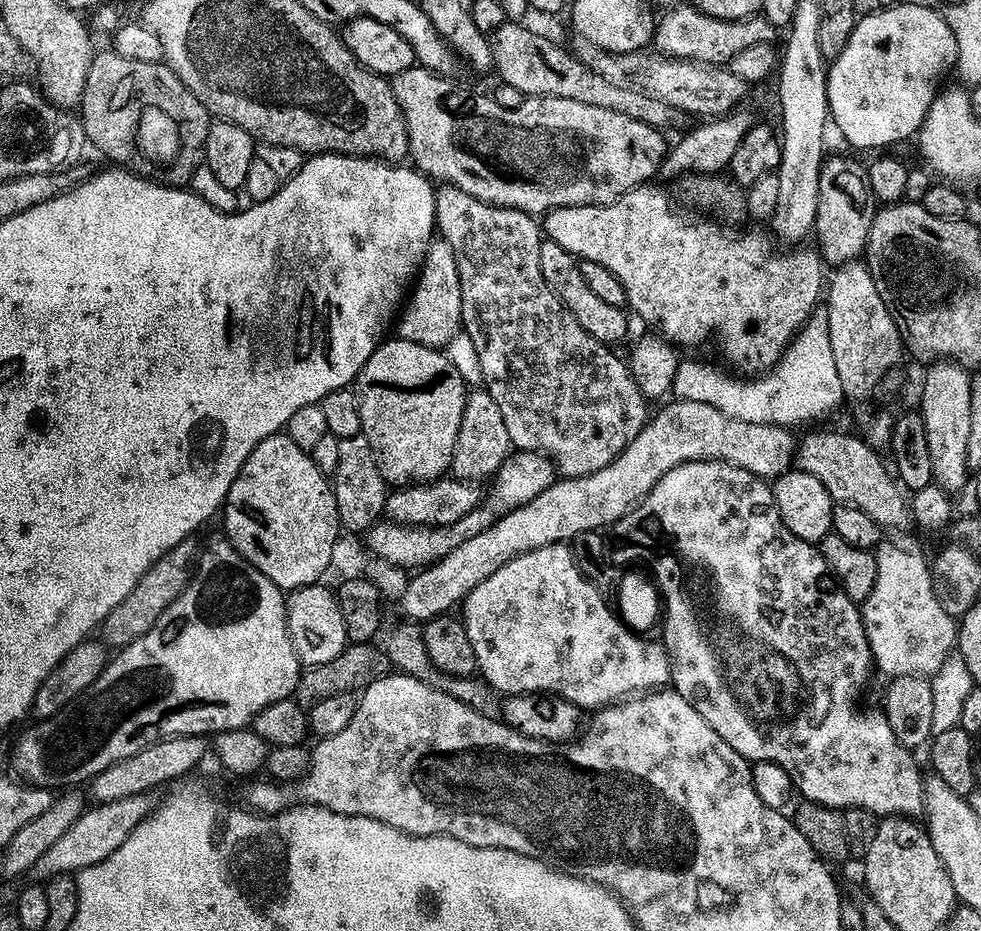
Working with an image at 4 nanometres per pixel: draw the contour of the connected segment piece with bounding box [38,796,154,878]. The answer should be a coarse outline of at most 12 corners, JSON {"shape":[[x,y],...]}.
{"shape":[[148,796],[85,811],[41,858],[48,878],[106,862],[153,815]]}

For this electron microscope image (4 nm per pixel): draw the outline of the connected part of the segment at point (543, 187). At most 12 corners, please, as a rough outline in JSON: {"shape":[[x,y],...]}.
{"shape":[[391,81],[411,163],[540,218],[657,179],[665,133],[552,96]]}

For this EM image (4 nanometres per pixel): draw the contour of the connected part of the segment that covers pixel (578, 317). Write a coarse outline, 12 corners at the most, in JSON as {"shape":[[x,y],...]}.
{"shape":[[540,245],[549,289],[600,344],[627,338],[629,313],[598,298],[562,246]]}

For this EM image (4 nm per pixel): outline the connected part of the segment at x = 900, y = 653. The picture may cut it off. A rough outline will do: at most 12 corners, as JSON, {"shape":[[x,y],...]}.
{"shape":[[881,543],[862,605],[888,678],[931,678],[958,624],[929,561]]}

